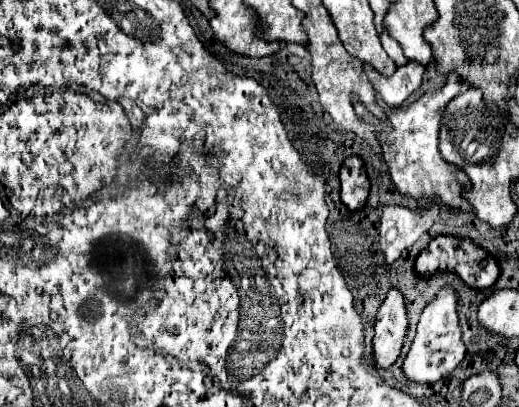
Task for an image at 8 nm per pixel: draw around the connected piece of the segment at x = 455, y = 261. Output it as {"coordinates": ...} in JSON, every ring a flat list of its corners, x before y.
{"coordinates":[[435,236,429,246,419,254,417,262,415,262,417,272,423,272,423,276,431,276,431,272,455,272,461,276,461,280,477,290,485,290,491,288,495,284,495,280,499,278,499,262,487,254,483,248,475,246,473,240,469,238,461,238,461,236]]}

